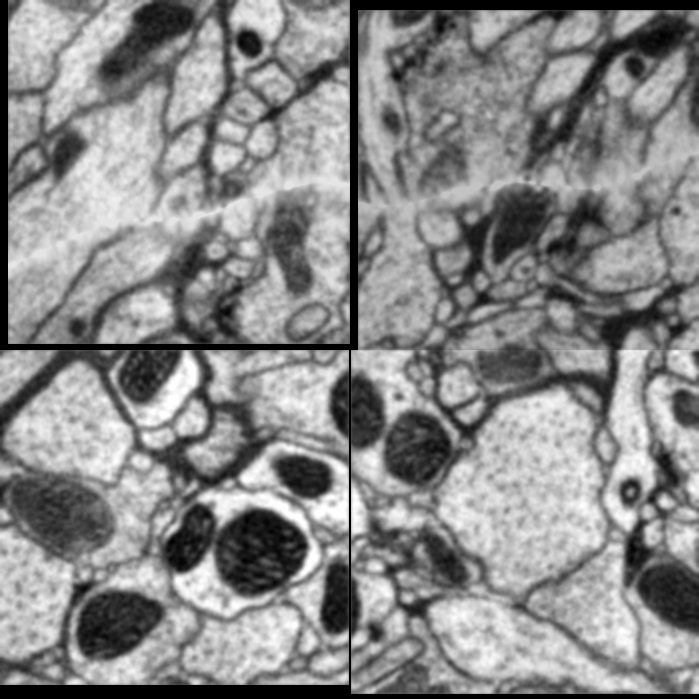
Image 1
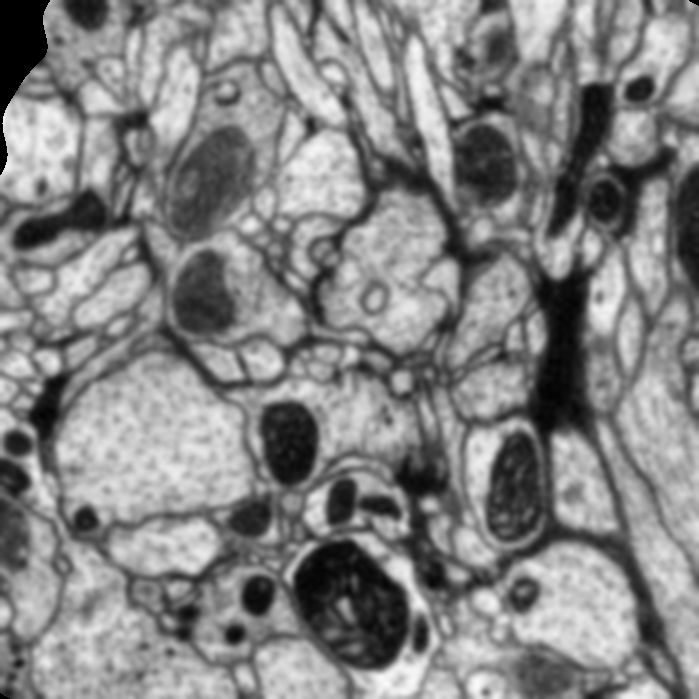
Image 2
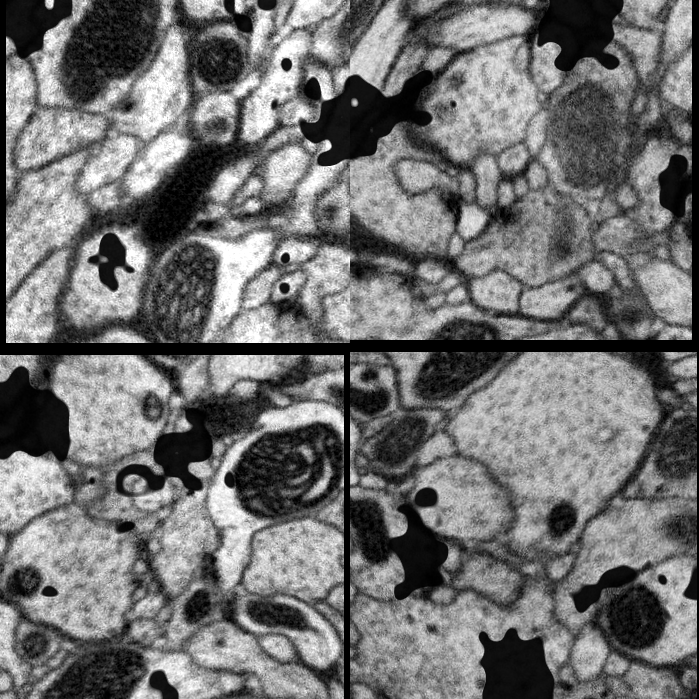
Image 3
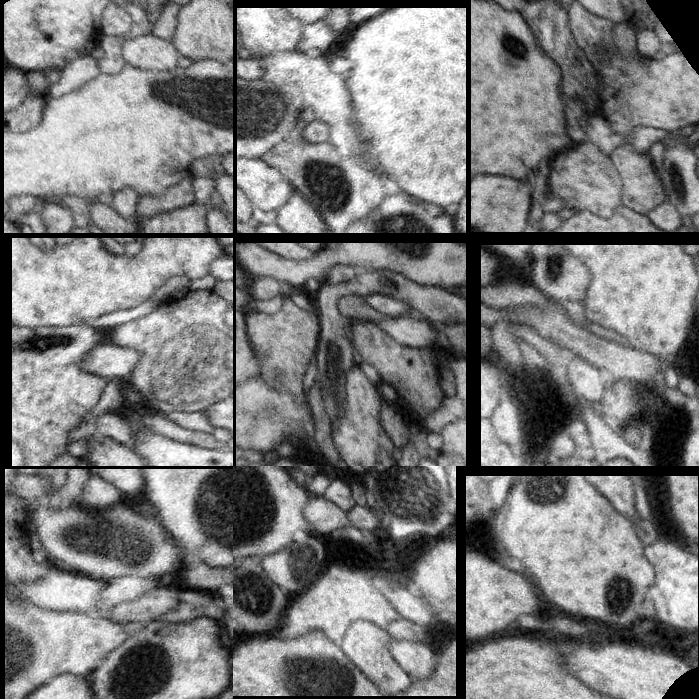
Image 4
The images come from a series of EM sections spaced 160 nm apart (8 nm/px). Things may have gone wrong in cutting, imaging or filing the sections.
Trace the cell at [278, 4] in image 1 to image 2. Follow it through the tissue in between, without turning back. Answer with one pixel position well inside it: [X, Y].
[641, 80]

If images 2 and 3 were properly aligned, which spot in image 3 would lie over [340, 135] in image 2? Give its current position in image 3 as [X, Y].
[499, 38]

